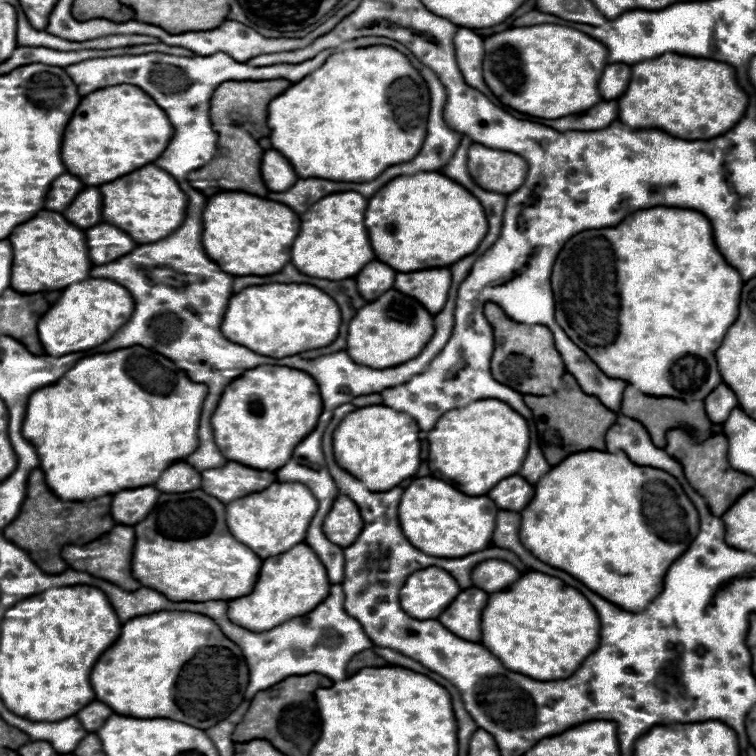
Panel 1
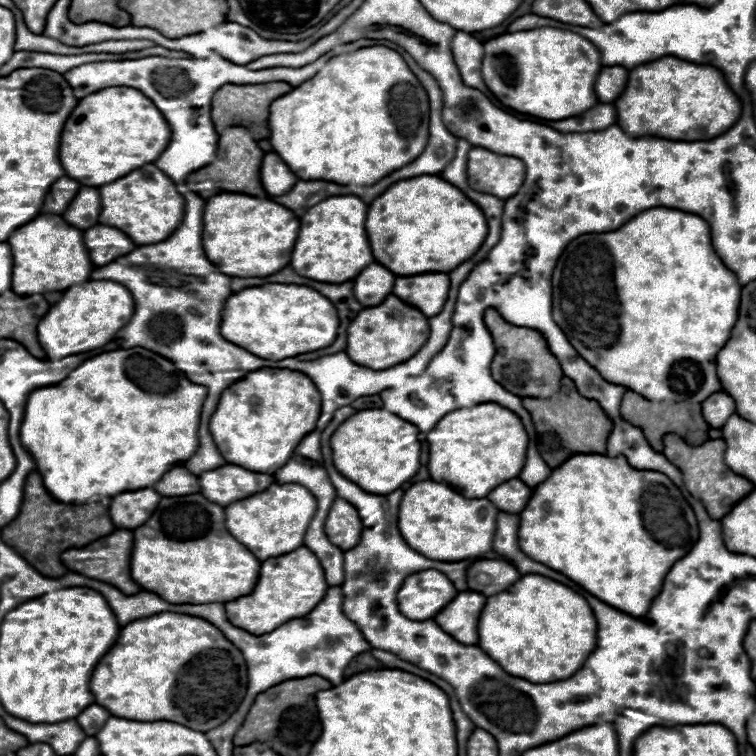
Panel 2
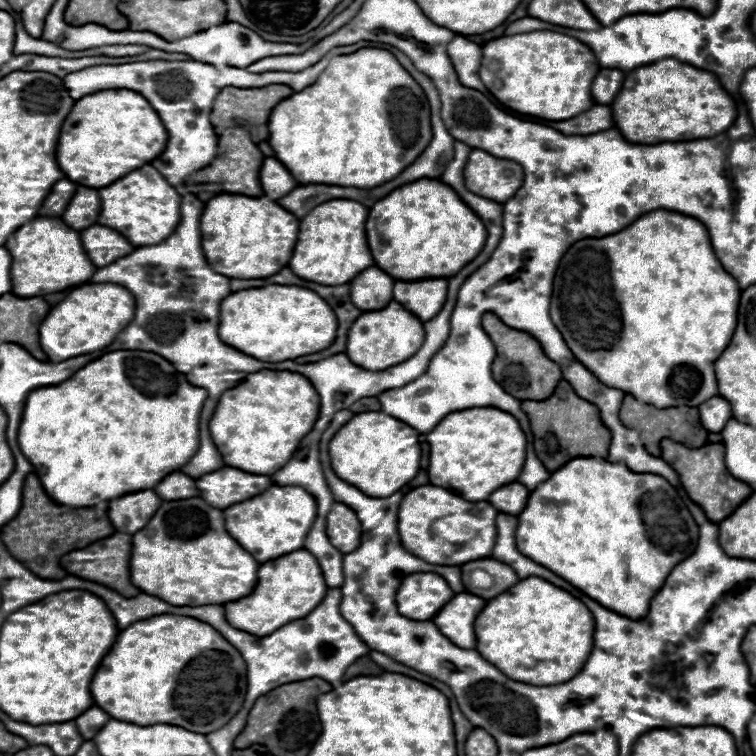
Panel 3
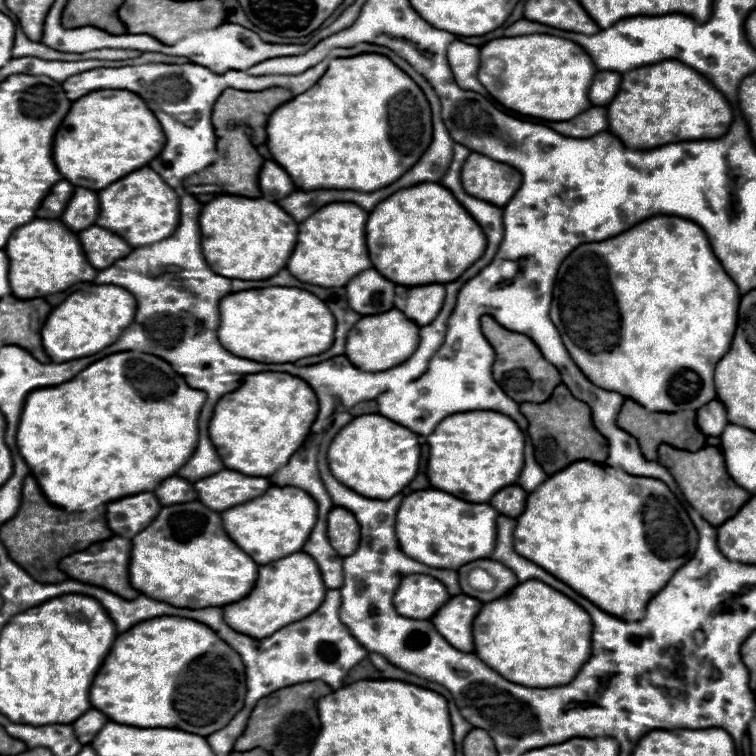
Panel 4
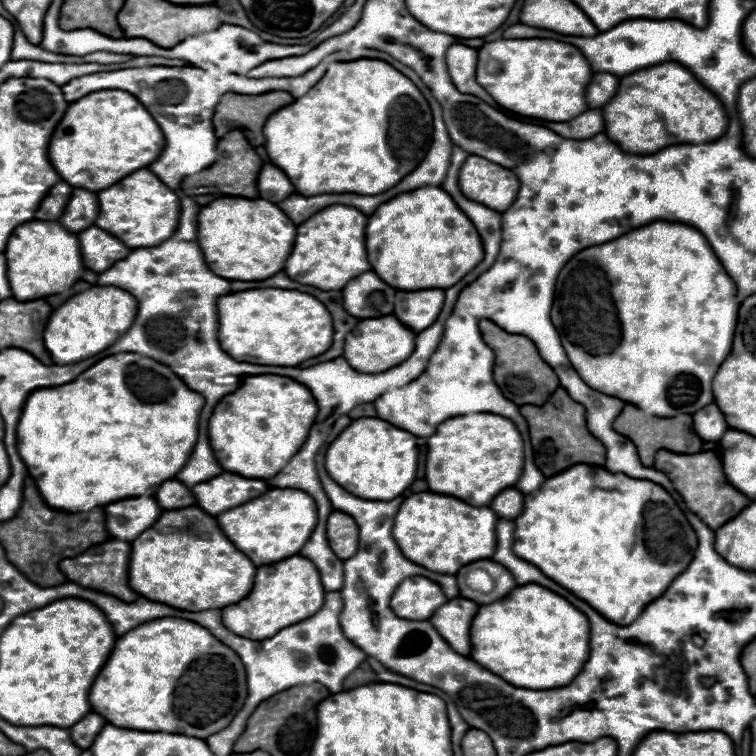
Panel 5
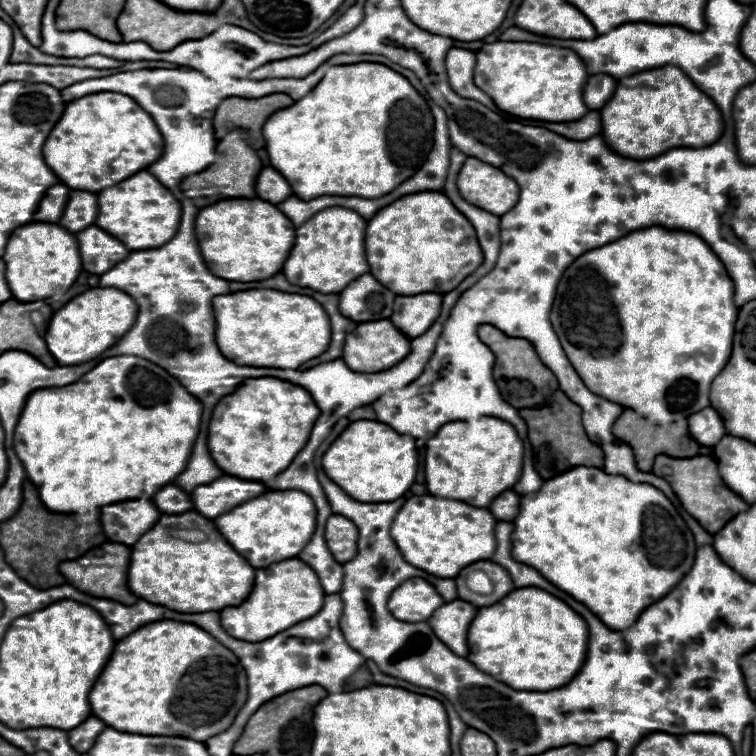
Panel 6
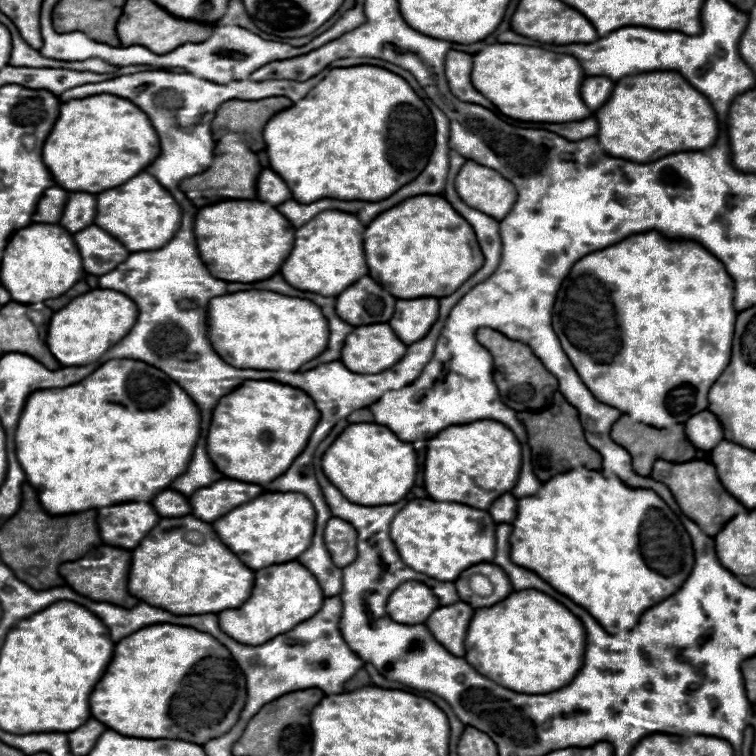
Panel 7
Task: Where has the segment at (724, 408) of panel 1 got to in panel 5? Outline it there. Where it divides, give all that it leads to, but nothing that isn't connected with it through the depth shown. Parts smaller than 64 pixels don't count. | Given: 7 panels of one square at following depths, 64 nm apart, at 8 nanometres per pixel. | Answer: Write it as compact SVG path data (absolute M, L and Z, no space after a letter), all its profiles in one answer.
M714 402L700 408L694 414L694 430L706 442L718 442L722 438L722 434L726 432L726 428L728 428L726 418L724 418L724 414L720 412L720 408Z

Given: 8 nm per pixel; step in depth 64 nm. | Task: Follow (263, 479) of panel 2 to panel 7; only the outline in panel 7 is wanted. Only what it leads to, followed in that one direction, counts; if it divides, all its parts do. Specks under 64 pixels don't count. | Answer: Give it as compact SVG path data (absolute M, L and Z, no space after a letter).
M222 478L206 488L198 488L190 498L192 514L202 522L214 522L228 510L246 504L264 492L258 484L248 484L232 478Z

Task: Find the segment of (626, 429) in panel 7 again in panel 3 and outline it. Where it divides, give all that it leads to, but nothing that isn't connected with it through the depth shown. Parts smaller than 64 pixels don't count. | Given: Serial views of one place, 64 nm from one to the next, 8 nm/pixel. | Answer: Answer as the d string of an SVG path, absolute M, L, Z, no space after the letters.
M626 394L622 408L620 408L620 420L622 420L624 426L638 430L638 434L642 436L642 440L646 444L646 450L654 456L660 456L660 440L662 438L672 438L676 442L686 440L686 444L690 448L698 448L698 446L704 446L708 442L708 430L700 424L698 408L688 408L688 406L656 408L656 406L650 406L650 410L648 410L648 404L638 402L632 394Z

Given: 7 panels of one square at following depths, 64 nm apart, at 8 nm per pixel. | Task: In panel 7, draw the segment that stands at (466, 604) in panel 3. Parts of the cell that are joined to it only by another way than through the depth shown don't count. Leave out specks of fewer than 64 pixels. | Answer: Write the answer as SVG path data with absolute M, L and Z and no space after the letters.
M456 602L450 606L440 606L428 618L426 626L434 634L434 638L454 656L464 656L464 638L468 624L474 616L474 608L466 602Z

